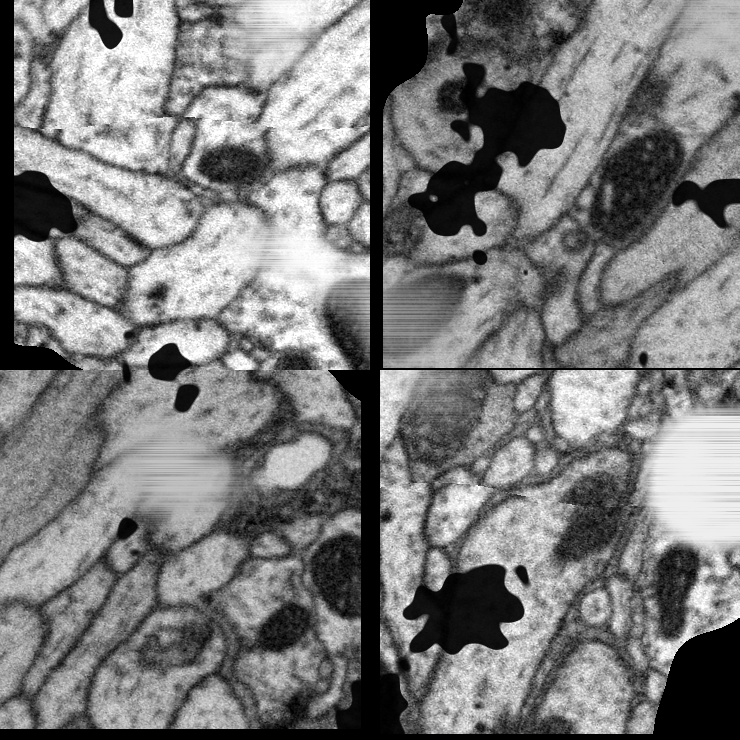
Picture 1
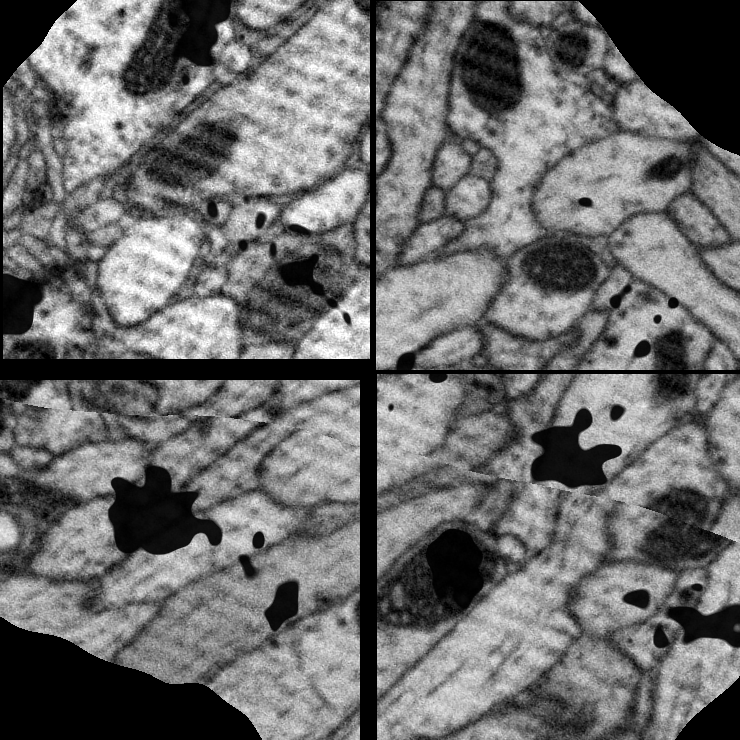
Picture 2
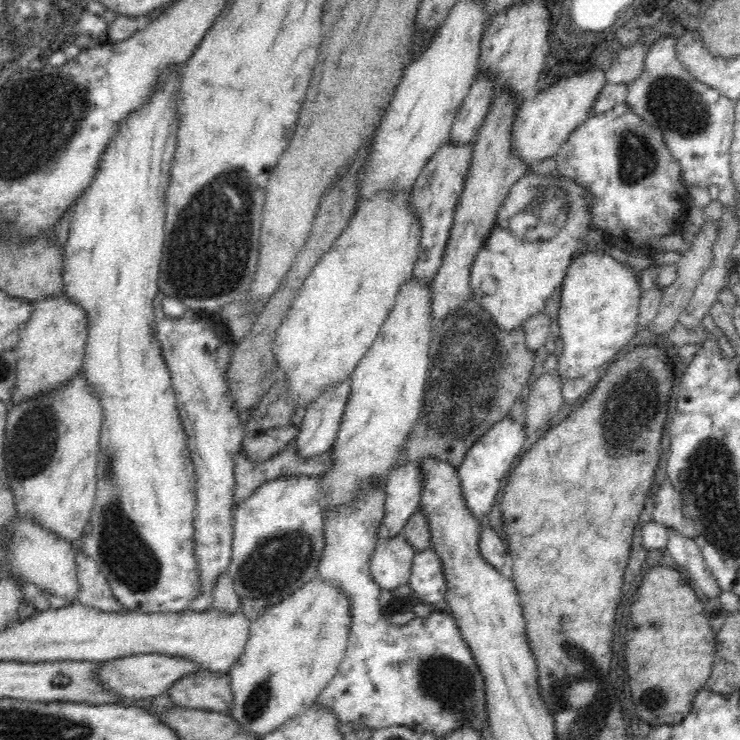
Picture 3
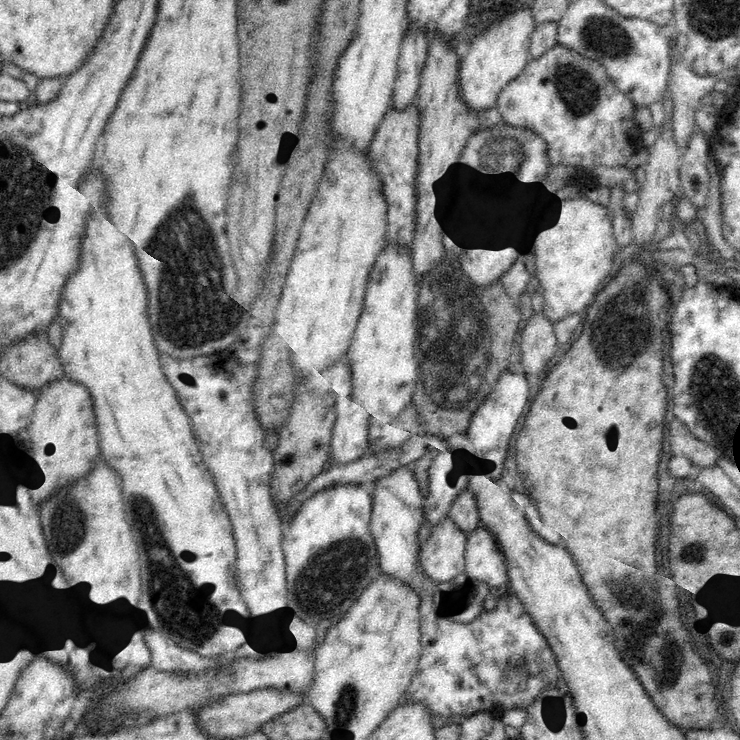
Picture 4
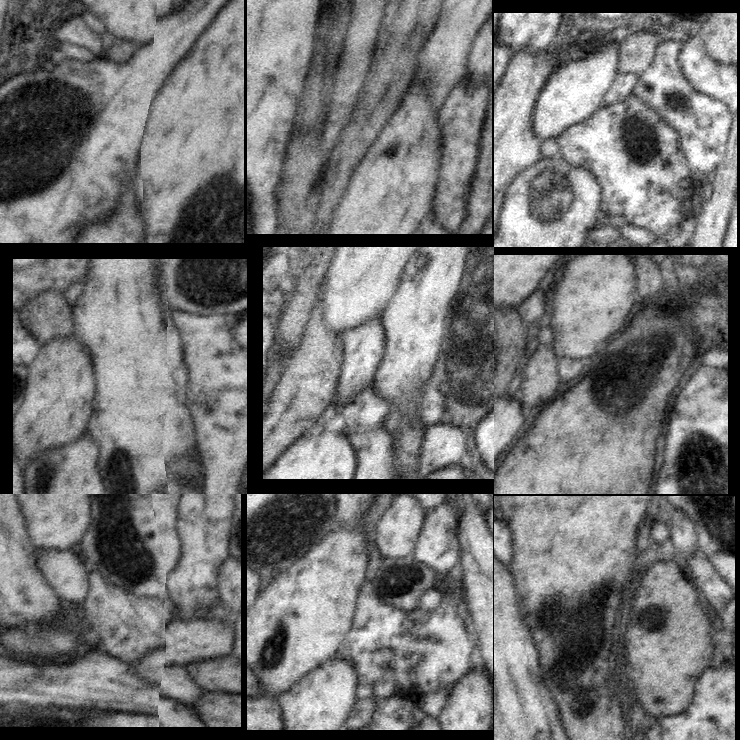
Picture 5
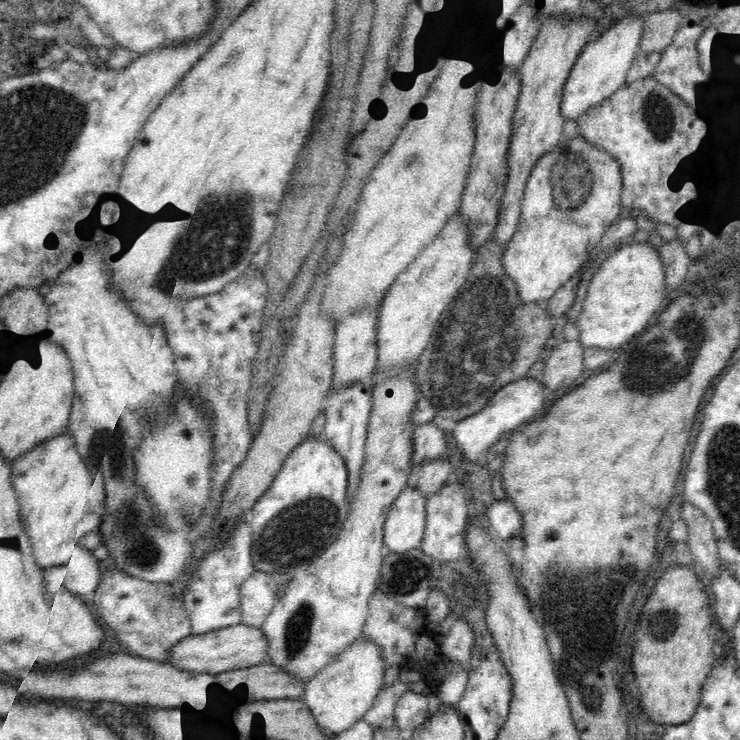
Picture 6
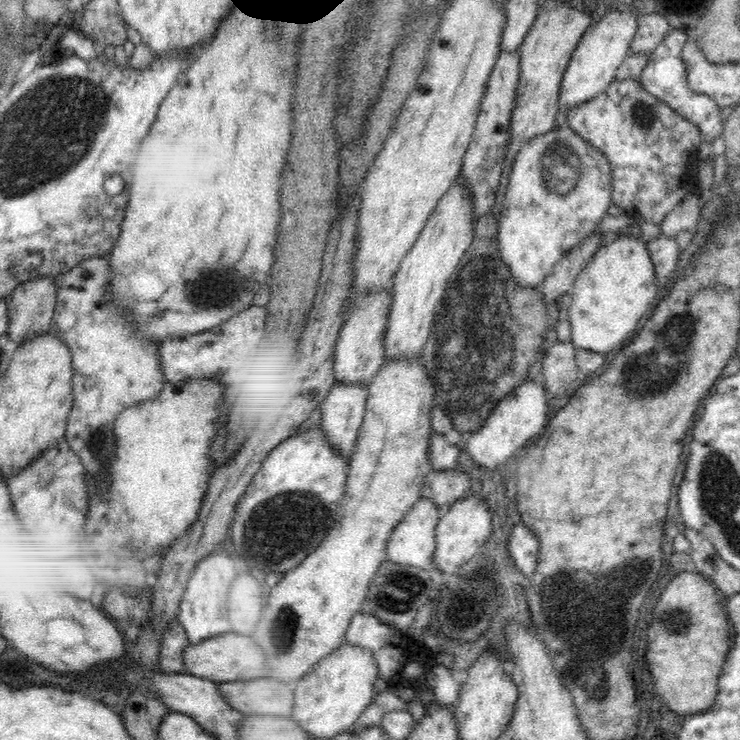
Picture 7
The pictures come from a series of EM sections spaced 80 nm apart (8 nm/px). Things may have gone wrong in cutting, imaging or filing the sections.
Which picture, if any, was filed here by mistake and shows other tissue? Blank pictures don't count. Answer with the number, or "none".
none

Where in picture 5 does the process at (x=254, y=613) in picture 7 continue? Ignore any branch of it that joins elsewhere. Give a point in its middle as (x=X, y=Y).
(x=235, y=581)

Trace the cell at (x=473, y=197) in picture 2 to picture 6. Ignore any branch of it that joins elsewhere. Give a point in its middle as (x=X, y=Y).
(x=403, y=527)

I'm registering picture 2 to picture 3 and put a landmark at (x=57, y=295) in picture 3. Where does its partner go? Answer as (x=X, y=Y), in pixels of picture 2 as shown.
(x=595, y=626)

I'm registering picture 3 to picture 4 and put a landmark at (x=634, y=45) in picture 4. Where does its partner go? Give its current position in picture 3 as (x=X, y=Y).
(x=706, y=117)

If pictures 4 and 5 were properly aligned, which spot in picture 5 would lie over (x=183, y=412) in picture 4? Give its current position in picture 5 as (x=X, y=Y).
(x=182, y=365)

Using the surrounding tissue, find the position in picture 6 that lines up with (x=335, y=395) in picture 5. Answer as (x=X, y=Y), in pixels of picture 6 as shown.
(x=320, y=411)

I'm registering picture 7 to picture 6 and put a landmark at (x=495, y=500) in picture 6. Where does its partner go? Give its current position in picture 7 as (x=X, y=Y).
(x=505, y=529)

